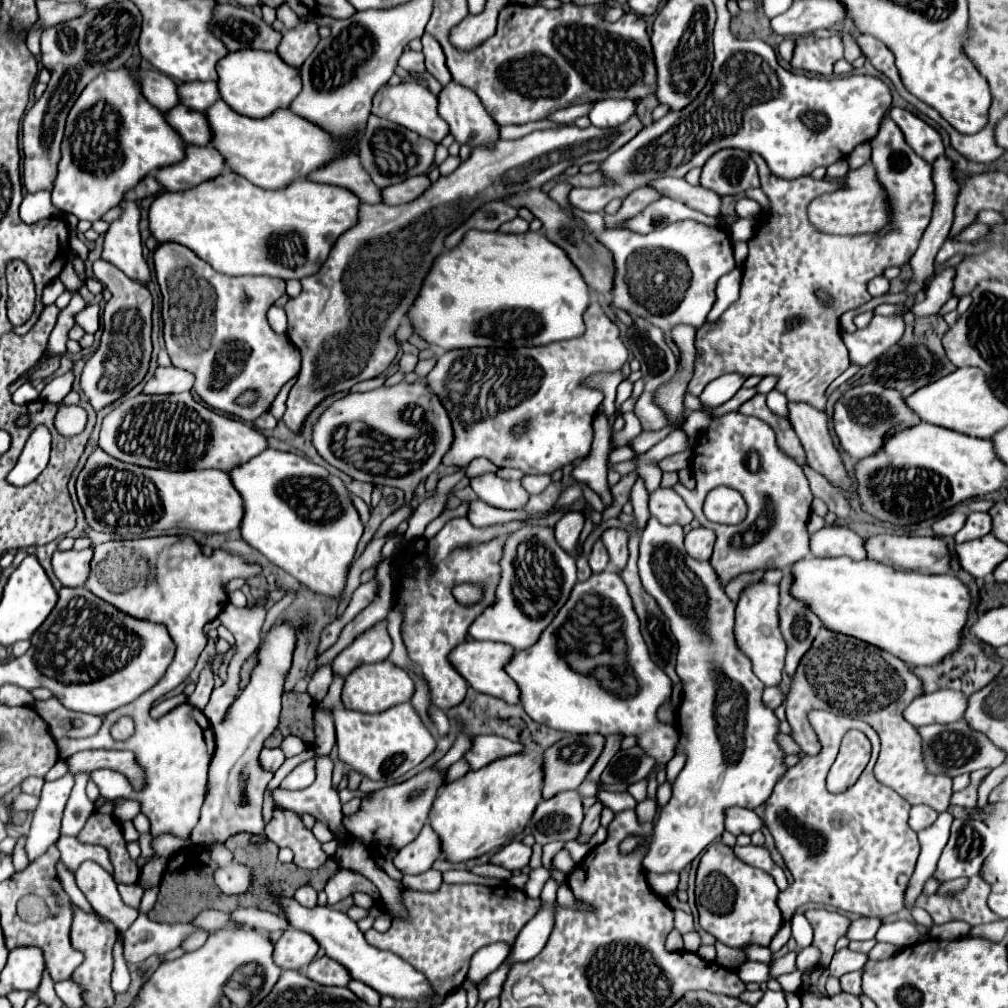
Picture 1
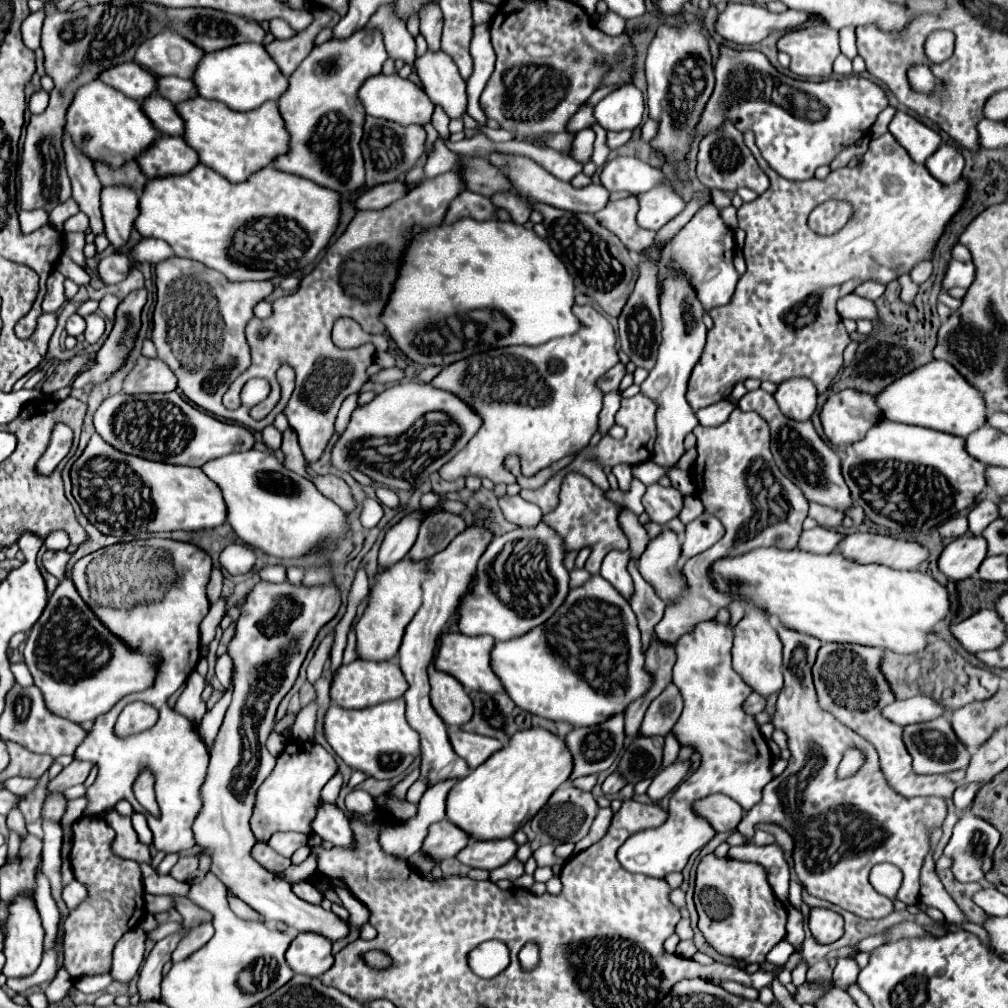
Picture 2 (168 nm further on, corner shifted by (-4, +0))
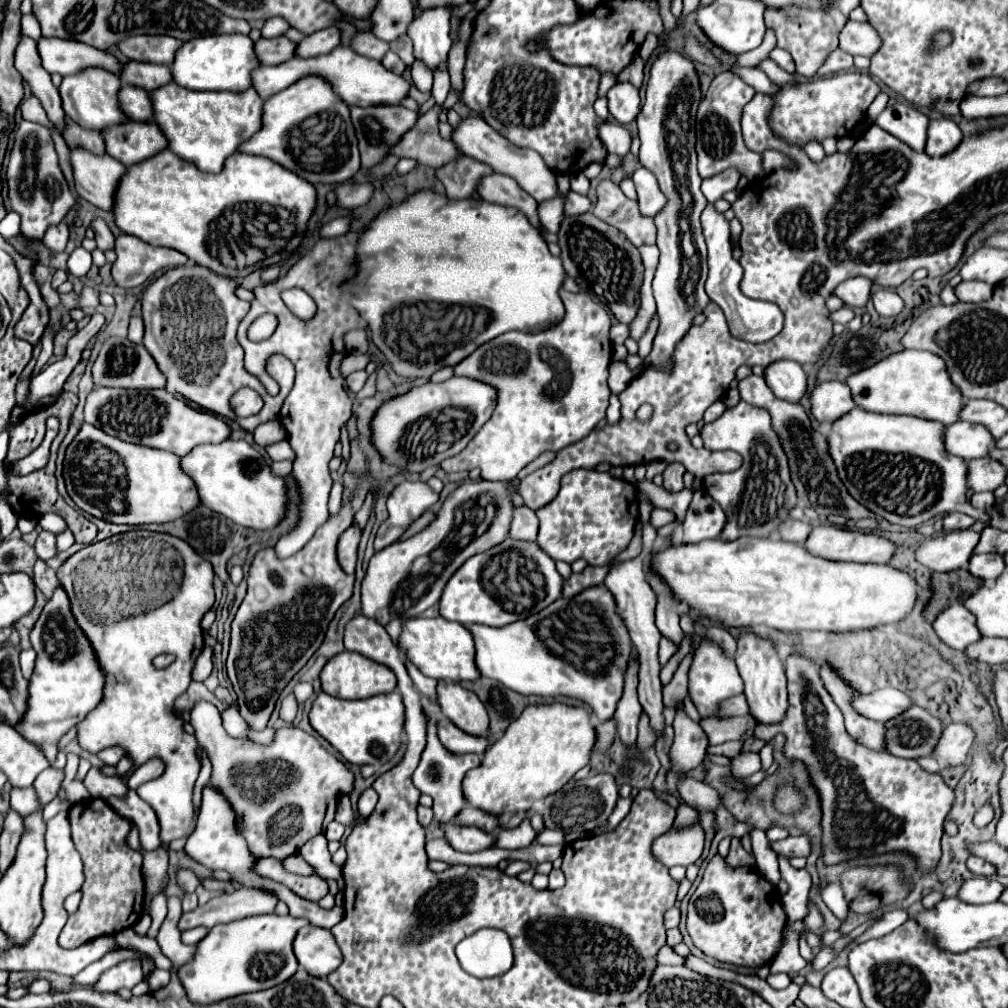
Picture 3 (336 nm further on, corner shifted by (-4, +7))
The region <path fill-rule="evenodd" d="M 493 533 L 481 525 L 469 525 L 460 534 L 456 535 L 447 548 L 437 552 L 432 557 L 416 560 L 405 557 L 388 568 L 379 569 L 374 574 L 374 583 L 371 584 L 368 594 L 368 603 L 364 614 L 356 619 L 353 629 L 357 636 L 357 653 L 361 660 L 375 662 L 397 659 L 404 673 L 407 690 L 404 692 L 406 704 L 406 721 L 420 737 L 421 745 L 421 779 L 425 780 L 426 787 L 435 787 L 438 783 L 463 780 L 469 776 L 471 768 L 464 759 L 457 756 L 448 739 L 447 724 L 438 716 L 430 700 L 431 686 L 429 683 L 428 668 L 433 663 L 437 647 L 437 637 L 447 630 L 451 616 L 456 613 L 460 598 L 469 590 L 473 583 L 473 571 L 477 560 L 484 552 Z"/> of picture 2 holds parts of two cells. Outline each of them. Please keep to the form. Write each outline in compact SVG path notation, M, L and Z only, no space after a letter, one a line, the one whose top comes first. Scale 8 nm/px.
M469 525L456 535L447 548L431 557L431 572L423 580L422 607L407 624L402 643L397 653L397 662L404 673L407 690L404 692L406 704L406 721L420 737L421 745L421 779L426 787L435 787L438 783L463 780L469 776L471 768L464 759L457 756L448 739L447 724L438 716L430 700L431 686L428 668L433 663L437 647L437 637L447 630L451 616L456 613L460 598L469 590L473 583L473 571L477 560L484 552L493 533L481 525Z
M405 557L374 574L374 583L369 588L364 614L353 625L359 659L380 662L397 657L406 626L422 607L422 583L431 568L431 557L418 560Z

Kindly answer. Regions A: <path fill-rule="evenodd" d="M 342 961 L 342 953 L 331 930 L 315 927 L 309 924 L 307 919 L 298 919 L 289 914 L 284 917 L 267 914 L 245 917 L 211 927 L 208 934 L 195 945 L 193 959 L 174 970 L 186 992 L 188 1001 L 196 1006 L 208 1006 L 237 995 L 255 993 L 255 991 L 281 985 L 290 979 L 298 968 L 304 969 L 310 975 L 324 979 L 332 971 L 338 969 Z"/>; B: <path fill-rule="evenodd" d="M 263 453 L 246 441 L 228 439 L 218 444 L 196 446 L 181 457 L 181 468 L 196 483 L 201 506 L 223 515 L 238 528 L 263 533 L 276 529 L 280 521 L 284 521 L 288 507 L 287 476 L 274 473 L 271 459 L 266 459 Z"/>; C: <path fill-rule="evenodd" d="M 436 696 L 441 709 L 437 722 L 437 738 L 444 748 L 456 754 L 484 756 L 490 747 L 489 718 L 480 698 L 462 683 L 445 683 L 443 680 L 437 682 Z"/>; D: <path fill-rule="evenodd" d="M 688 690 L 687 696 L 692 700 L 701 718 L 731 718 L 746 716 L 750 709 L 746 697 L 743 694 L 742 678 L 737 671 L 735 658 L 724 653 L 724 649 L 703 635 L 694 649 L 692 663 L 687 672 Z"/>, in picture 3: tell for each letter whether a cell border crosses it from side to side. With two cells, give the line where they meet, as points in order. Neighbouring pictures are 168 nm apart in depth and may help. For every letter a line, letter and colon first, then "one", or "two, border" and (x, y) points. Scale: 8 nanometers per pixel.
A: two, border (308, 924), (302, 926), (295, 933), (292, 941), (292, 953), (299, 967)
B: one
C: two, border (440, 715), (449, 718), (465, 732), (476, 735), (488, 734)
D: two, border (742, 694), (739, 693), (726, 698), (719, 705), (718, 716)

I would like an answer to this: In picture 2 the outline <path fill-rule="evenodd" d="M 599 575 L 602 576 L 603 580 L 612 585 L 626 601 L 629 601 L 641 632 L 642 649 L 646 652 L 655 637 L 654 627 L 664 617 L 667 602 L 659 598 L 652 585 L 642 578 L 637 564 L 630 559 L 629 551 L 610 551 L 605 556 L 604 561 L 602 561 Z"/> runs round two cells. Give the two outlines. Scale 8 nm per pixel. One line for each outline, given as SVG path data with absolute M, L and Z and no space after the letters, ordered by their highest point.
M610 551L602 561L599 572L603 580L612 585L626 601L632 598L635 591L632 578L628 573L629 561L631 561L629 551Z
M629 561L628 573L630 573L635 588L629 604L637 618L642 649L646 652L655 637L654 627L664 617L667 602L659 598L652 585L642 578L637 564L633 561Z

